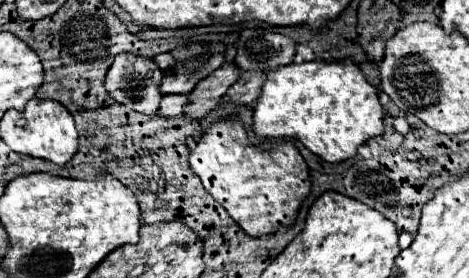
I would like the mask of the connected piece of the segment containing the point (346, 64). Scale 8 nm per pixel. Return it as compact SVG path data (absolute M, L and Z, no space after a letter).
M351 60L341 62L303 62L281 66L265 76L261 96L253 108L253 130L259 140L265 138L295 138L309 152L325 162L337 164L357 154L357 148L369 138L383 134L383 106L377 96L377 88L369 84Z

